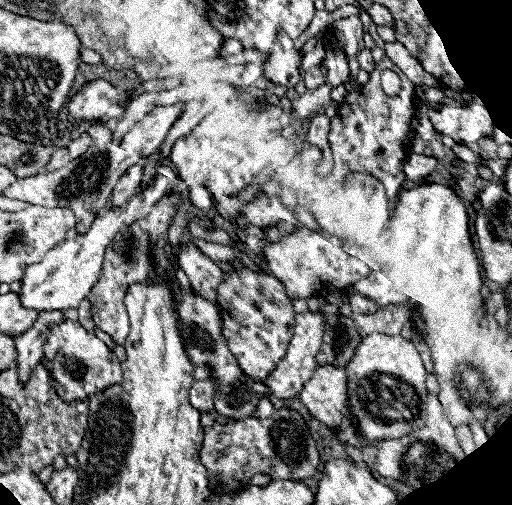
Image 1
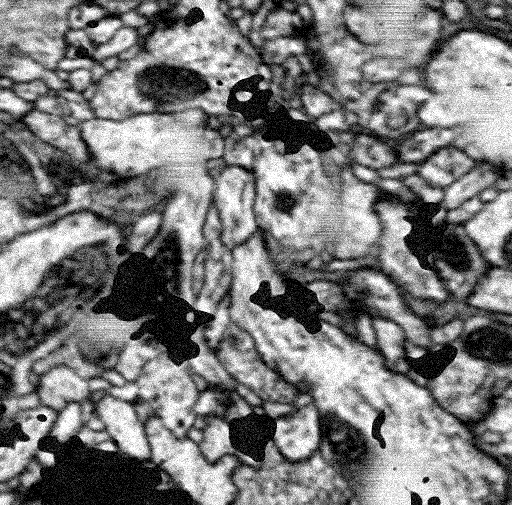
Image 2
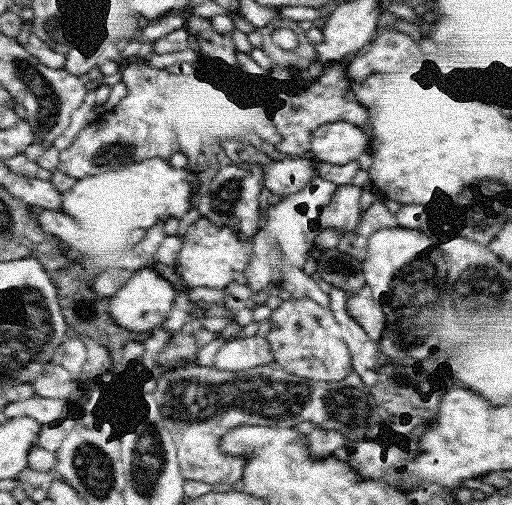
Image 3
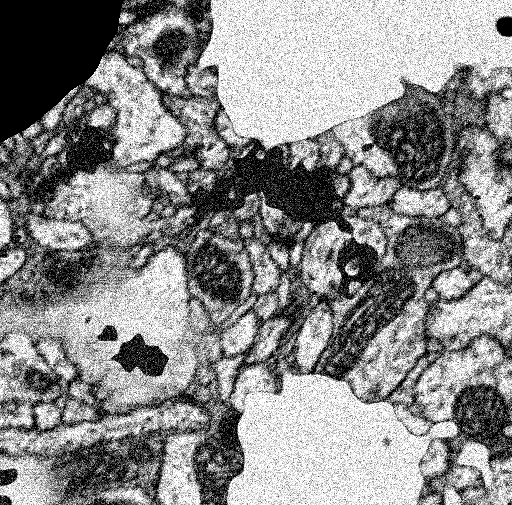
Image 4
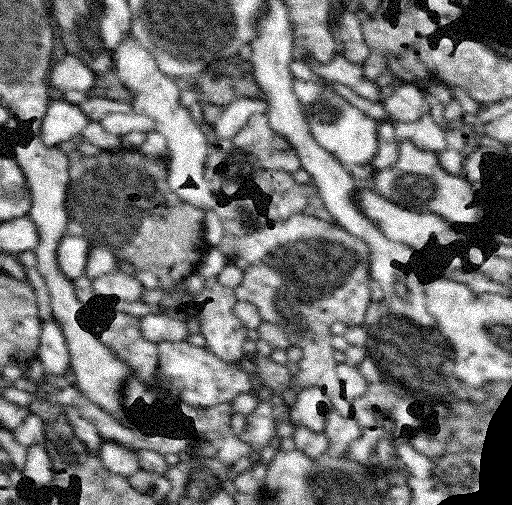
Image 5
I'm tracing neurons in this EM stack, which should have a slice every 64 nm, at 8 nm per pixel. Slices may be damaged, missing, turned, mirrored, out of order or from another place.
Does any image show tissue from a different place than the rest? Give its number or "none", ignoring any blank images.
5

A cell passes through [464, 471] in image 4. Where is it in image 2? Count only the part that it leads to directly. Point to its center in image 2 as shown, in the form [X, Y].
[219, 439]

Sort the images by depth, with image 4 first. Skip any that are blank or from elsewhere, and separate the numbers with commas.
4, 3, 1, 2

